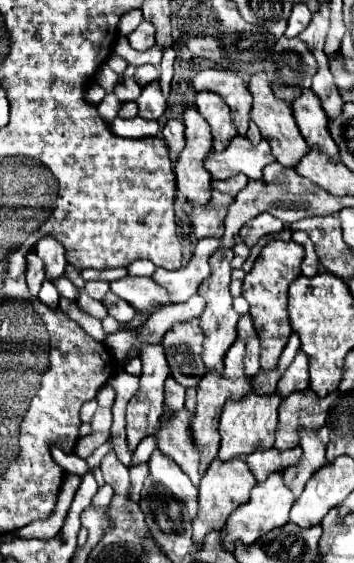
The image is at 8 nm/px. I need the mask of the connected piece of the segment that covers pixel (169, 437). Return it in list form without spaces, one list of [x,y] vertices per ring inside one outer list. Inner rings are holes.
[[[181,409],[181,411],[173,411],[175,417],[171,417],[171,421],[167,421],[167,425],[161,423],[157,437],[159,437],[159,451],[165,453],[167,457],[171,457],[187,475],[189,479],[195,483],[195,487],[199,485],[199,449],[193,445],[191,439],[191,431],[189,431],[189,423],[191,423],[191,411]]]

